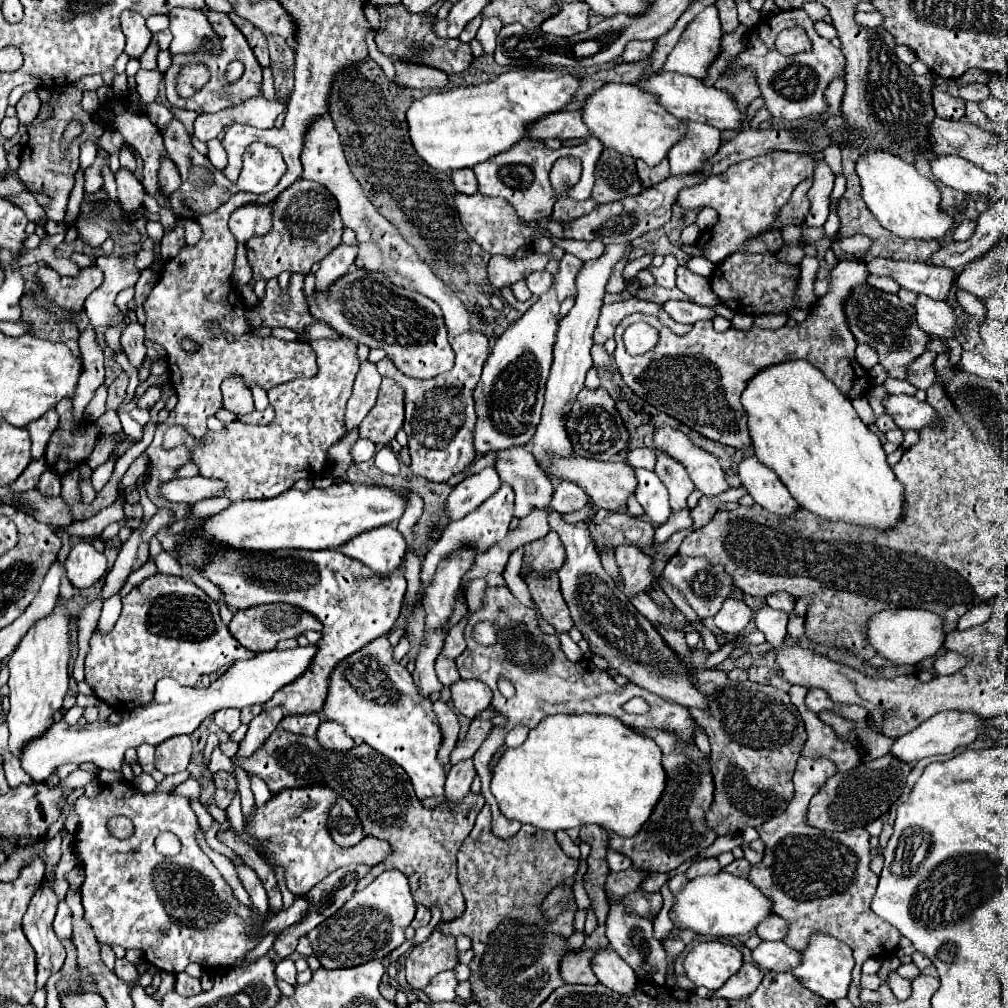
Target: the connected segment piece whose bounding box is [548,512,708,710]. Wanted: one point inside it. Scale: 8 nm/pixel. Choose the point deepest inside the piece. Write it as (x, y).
(615, 630)

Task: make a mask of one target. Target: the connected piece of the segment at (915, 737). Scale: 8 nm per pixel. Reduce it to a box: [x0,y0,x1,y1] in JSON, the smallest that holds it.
[892,710,986,766]

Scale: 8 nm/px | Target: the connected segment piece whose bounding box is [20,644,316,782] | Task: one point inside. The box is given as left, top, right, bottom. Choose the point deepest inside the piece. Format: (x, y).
(175, 710)

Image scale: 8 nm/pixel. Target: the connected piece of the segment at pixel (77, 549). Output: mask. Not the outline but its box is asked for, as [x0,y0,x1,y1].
[66,542,106,588]

